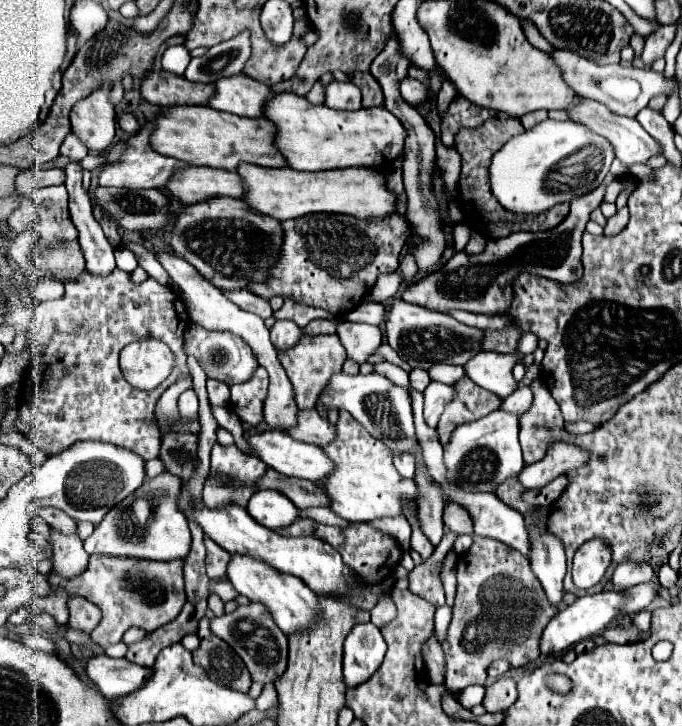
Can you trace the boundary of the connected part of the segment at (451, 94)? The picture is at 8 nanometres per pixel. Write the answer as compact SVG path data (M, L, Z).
M444 80L438 92L438 114L444 114L454 98L456 98L456 88L450 84L450 80Z

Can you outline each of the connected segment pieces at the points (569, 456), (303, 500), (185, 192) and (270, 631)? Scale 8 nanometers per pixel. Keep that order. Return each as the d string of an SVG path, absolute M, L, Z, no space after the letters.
M562 442L552 444L542 460L528 464L520 472L520 482L530 490L544 488L554 478L564 474L570 468L570 464L584 464L584 452L580 452L580 448L572 444L562 444Z
M266 468L264 476L256 482L256 490L276 490L290 498L296 508L310 508L310 506L328 506L328 498L320 492L318 484L300 478L288 478L274 468Z
M188 166L176 170L168 182L166 192L180 200L182 204L194 204L204 200L206 196L230 196L242 198L242 180L238 172L214 170L206 166Z
M250 602L246 606L238 606L230 614L212 618L210 628L216 636L226 640L238 652L238 656L244 660L246 668L250 670L252 682L260 682L264 686L274 684L286 672L288 636L276 626L276 622L272 620L272 614L268 612L268 608L264 608L264 604Z

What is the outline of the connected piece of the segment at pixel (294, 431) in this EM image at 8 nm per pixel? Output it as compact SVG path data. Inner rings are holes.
M312 408L312 410L298 410L296 426L292 426L288 430L282 430L282 432L292 436L294 440L324 446L336 434L334 430L336 428L328 420L322 420L320 414L316 412L316 408Z

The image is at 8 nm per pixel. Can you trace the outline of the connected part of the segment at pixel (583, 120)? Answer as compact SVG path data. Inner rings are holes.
M582 100L578 106L568 108L568 116L570 120L588 126L592 132L604 136L616 152L616 158L620 162L624 162L626 166L632 166L636 162L646 162L650 156L660 154L660 144L656 144L656 140L642 128L642 124L636 118L628 118L628 116L618 116L614 112L610 112L604 104L596 102L596 100Z

